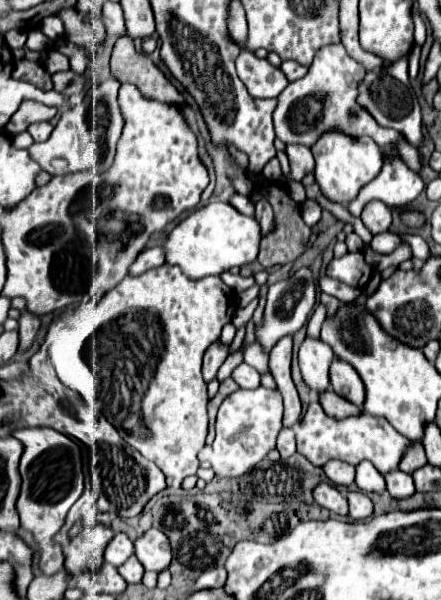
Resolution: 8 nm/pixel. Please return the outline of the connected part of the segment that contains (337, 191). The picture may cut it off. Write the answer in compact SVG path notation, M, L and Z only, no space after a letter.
M331 130L319 136L319 140L311 146L311 152L315 154L315 180L321 186L321 192L343 206L347 206L351 200L355 200L361 186L371 182L383 166L383 152L381 148L367 136L347 136L339 130Z

